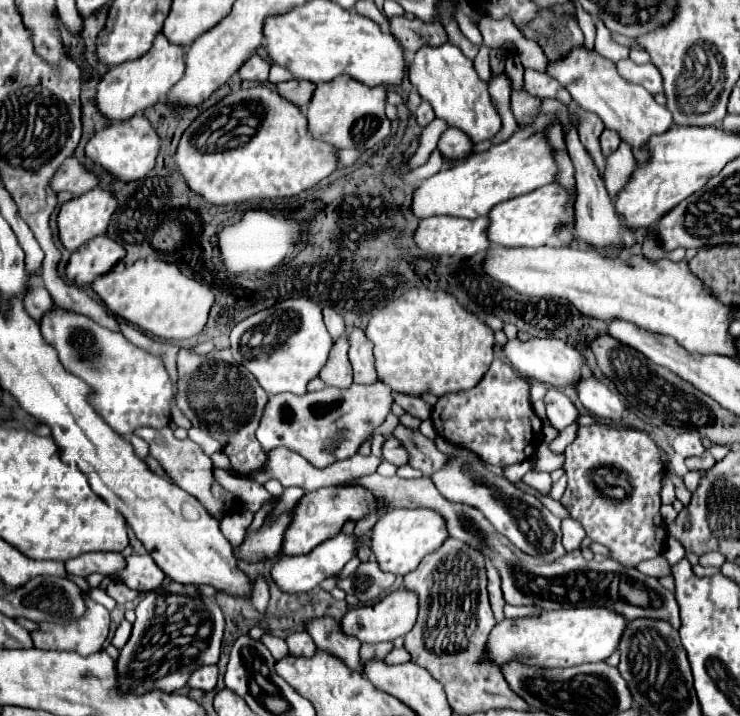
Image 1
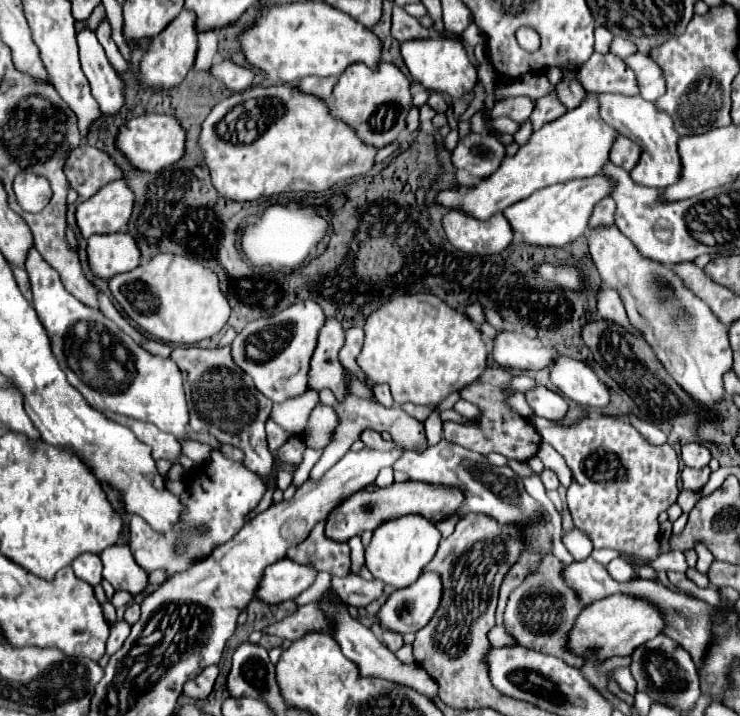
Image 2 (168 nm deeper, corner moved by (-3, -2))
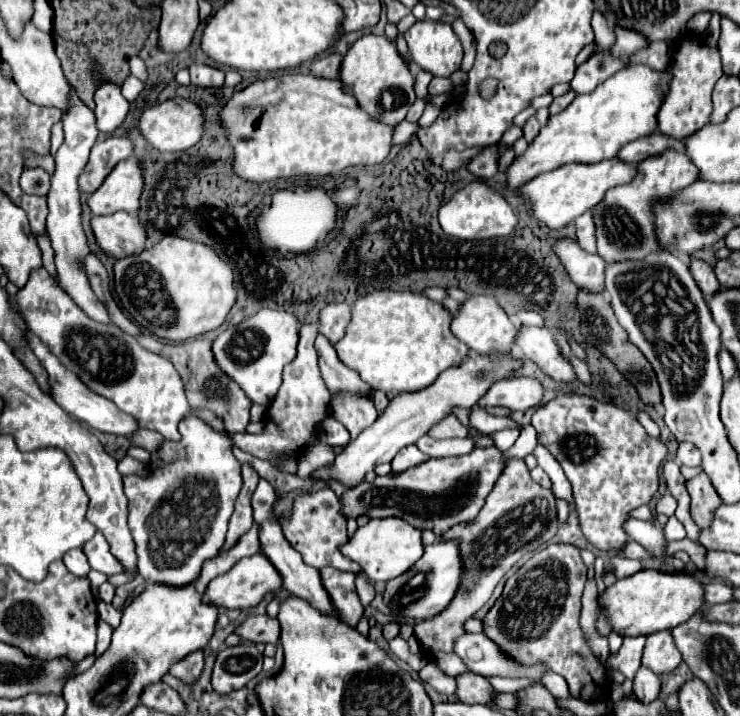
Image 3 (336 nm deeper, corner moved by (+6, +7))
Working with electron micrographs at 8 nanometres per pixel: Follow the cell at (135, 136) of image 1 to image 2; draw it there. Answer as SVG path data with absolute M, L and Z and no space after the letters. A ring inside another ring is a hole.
M146 113L120 125L116 135L116 147L126 155L132 167L138 167L144 173L156 173L184 155L184 129L172 115Z

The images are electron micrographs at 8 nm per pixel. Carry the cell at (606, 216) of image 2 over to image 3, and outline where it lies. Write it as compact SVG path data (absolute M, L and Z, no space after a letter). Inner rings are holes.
M585 212L581 214L581 218L575 220L577 226L577 242L579 246L589 252L595 254L595 226L593 226L593 212Z

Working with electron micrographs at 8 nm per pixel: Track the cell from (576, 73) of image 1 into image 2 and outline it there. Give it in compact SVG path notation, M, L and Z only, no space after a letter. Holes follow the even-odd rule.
M586 93L586 97L598 97L600 103L600 117L614 127L620 135L626 135L634 143L640 145L640 161L630 171L630 177L636 183L648 185L648 187L668 187L670 183L678 181L680 171L680 159L676 143L680 135L674 131L674 123L670 121L670 115L666 111L660 111L654 103L638 97L626 97L626 95L610 95L610 93Z

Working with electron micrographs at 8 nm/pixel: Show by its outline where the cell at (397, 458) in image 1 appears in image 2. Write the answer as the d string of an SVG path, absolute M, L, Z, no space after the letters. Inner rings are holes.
M364 431L360 435L360 439L364 441L366 447L372 447L376 451L392 451L392 449L396 449L394 441L392 439L382 439L382 435L378 431Z

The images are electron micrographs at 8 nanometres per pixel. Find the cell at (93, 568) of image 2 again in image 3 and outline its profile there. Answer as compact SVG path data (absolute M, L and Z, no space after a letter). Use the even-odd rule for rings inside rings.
M77 548L77 550L69 550L65 556L63 556L63 564L71 570L71 574L75 574L75 576L87 576L89 574L89 562L87 562L87 558L85 558L85 554L83 554L83 550L81 548Z

